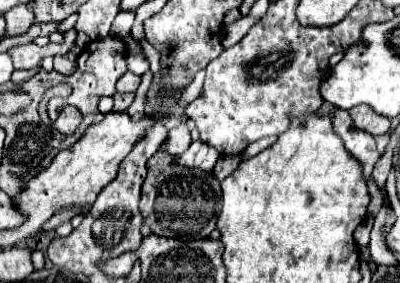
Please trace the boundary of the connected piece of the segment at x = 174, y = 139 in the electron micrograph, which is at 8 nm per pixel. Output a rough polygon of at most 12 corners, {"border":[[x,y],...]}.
{"border":[[182,122],[168,131],[160,146],[171,155],[186,151],[192,143],[190,130]]}

